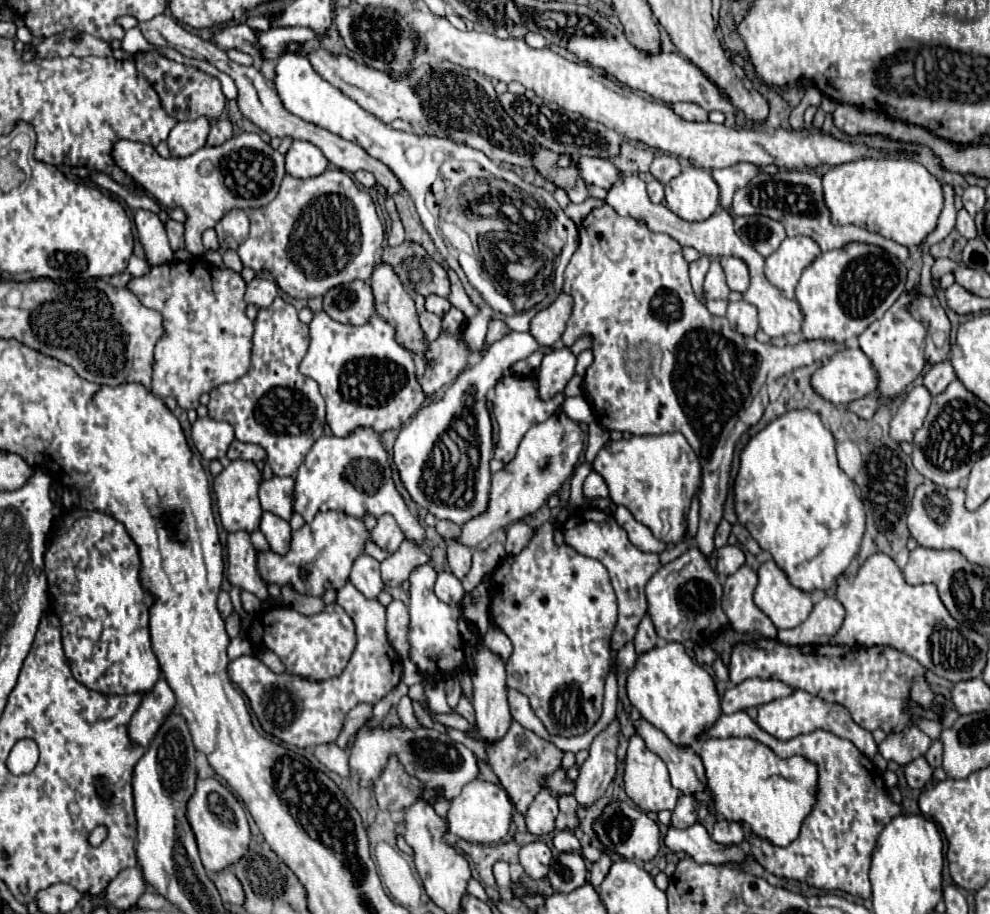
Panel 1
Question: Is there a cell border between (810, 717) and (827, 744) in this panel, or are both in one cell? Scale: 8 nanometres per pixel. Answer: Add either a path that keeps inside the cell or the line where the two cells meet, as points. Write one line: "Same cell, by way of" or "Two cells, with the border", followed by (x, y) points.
Two cells, with the border (777, 739), (789, 741), (794, 737), (798, 737), (798, 735), (824, 730), (833, 733), (836, 737), (848, 739), (866, 755)

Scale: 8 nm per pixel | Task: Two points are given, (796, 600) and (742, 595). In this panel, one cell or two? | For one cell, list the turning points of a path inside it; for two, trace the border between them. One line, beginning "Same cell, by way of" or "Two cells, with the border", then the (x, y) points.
Two cells, with the border (756, 567), (755, 572), (758, 582), (753, 594), (754, 603), (760, 611), (763, 611), (770, 618), (770, 621), (779, 630)

